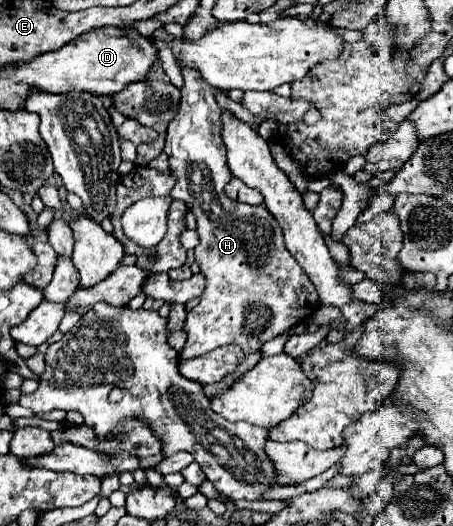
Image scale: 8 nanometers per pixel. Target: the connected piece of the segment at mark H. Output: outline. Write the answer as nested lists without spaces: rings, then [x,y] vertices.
[[[182,69],[182,77],[182,101],[168,125],[164,153],[170,159],[170,171],[176,175],[170,197],[184,201],[198,221],[200,245],[194,255],[206,277],[206,289],[200,303],[188,313],[184,325],[188,341],[180,357],[196,359],[226,343],[238,345],[244,353],[256,353],[266,341],[306,321],[320,299],[310,277],[302,273],[302,267],[284,247],[280,225],[270,211],[264,205],[242,205],[224,195],[224,185],[232,175],[226,169],[226,149],[218,133],[216,89],[210,89],[190,69]]]

